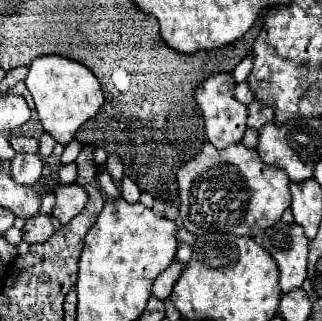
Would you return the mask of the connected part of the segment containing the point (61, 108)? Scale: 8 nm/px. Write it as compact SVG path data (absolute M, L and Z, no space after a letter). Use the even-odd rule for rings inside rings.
M63 56L35 58L29 66L25 84L35 102L43 130L47 134L51 134L55 138L55 142L59 142L63 146L67 146L73 140L75 132L87 120L91 120L103 106L103 94L101 94L101 86L99 86L99 80L95 78L95 74L87 66L83 66L75 60L63 58Z

